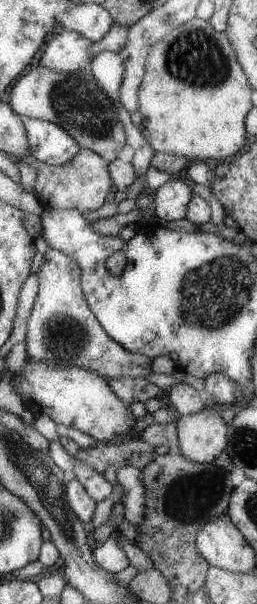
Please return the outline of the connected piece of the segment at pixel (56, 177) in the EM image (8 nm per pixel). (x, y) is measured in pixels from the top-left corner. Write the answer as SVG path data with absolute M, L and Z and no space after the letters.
M82 149L73 160L60 166L46 164L33 155L25 156L22 161L37 173L34 195L43 208L76 209L83 213L95 211L105 205L107 195L114 190L114 183L110 176L110 163L90 149Z

